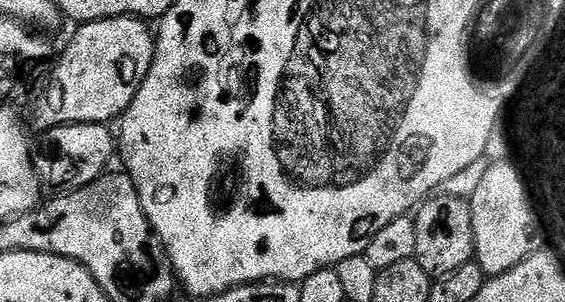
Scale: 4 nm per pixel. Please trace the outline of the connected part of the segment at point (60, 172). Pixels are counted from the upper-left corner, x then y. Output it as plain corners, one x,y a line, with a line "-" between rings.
72,122
57,126
50,131
51,154
35,158
35,172
44,187
63,186
68,191
80,190
93,184
101,175
108,173
111,161
117,158
117,134
110,125
101,122

